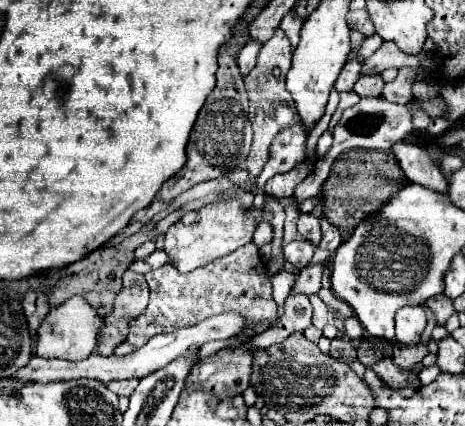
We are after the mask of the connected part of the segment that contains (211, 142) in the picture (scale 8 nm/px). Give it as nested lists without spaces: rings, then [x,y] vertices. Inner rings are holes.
[[[224,49],[218,51],[218,71],[216,71],[216,85],[212,93],[208,95],[204,107],[198,113],[198,119],[194,123],[188,147],[186,147],[186,165],[168,179],[158,197],[164,203],[170,203],[180,193],[190,189],[196,183],[222,177],[236,169],[238,163],[242,163],[248,157],[252,145],[252,125],[248,119],[248,95],[244,89],[244,81],[240,77],[236,59],[230,57]]]

